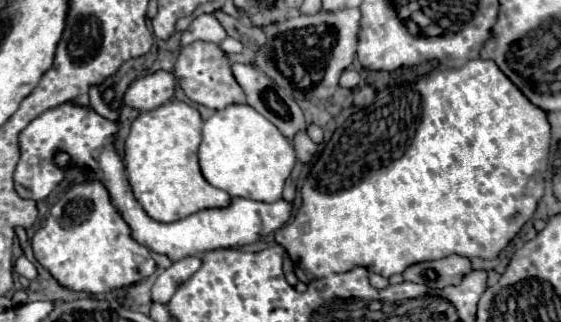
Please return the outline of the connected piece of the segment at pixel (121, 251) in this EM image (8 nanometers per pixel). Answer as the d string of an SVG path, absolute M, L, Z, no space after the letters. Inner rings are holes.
M97 181L71 185L57 203L51 205L49 217L31 239L35 259L71 291L91 295L109 293L115 287L129 287L145 281L155 271L155 261L147 247L131 239L131 231L109 201L105 187Z

